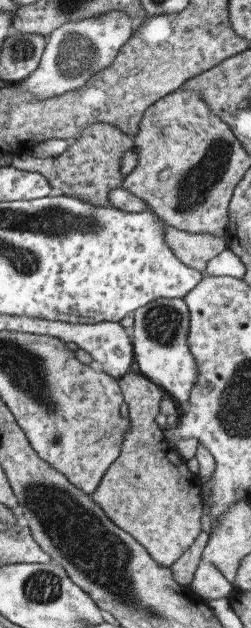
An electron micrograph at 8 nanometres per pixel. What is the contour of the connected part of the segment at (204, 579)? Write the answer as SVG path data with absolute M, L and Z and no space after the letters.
M201 558L195 566L194 578L188 587L199 597L207 598L207 600L225 598L228 593L232 592L232 584L216 570L215 566Z

